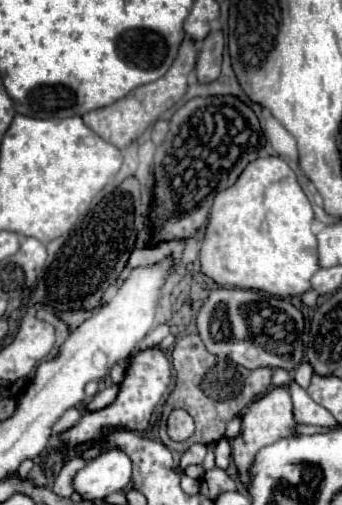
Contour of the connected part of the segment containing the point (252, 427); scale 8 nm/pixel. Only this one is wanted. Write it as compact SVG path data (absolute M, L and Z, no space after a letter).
M273 387L261 399L253 401L247 407L247 411L243 413L243 421L241 421L241 431L239 431L239 435L235 437L235 443L233 443L233 461L239 469L239 479L243 483L249 481L247 469L249 469L255 453L261 447L267 447L267 445L271 445L273 441L277 441L281 437L293 435L293 431L291 431L293 425L295 425L295 421L293 421L293 413L291 413L291 395L285 387Z

